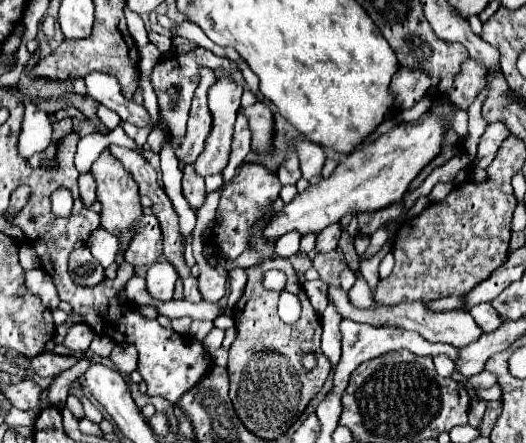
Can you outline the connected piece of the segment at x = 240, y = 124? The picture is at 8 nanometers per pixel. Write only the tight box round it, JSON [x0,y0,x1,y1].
[222,113,252,181]

